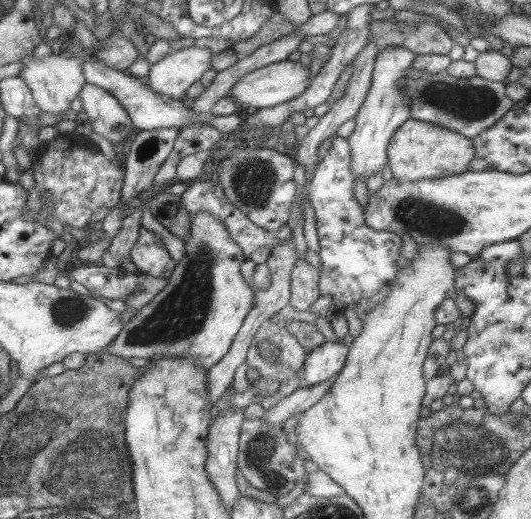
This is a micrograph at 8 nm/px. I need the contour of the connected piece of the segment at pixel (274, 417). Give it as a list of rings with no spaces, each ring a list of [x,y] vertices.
[[[340,375],[322,384],[316,384],[316,386],[307,385],[299,388],[293,395],[284,397],[278,405],[272,407],[260,419],[264,422],[270,422],[270,424],[284,426],[292,416],[305,413],[320,403],[324,397],[328,396],[332,387],[336,386],[338,379],[340,379]]]

